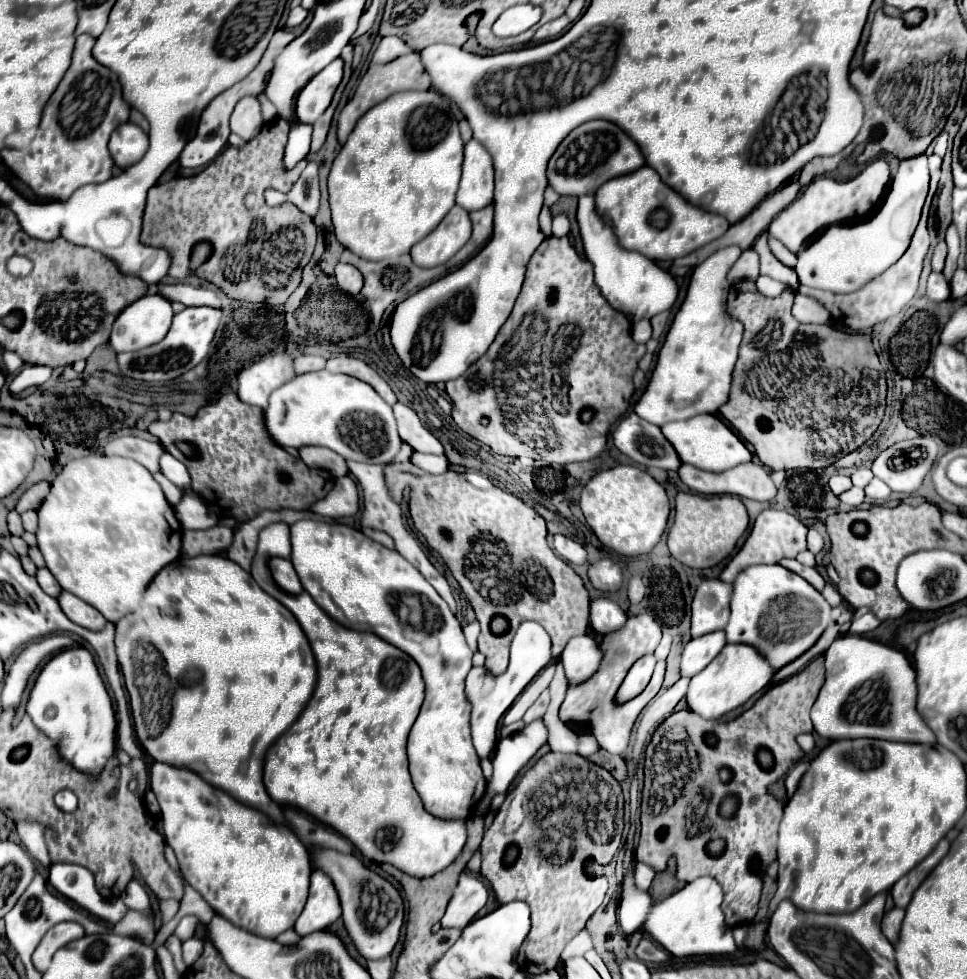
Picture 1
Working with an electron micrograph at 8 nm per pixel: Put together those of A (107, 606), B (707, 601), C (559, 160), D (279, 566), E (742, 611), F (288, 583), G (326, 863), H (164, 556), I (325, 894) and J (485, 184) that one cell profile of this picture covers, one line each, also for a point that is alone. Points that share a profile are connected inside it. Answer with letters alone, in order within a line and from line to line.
A H
B
C
D F
E
G
I
J

